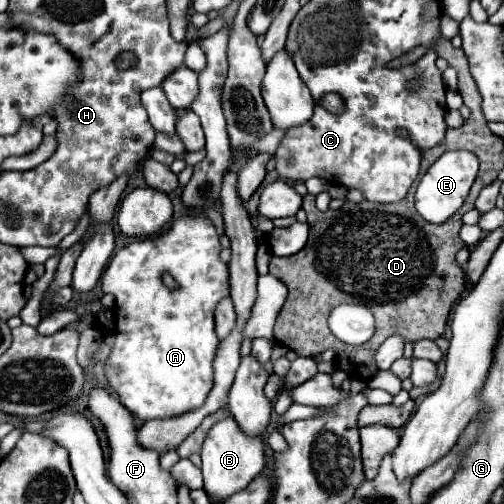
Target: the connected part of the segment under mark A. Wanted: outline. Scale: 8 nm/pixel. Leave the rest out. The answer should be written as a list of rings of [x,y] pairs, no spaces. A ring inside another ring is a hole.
[[[205,215],[181,217],[171,225],[169,231],[151,239],[133,241],[117,251],[101,275],[103,291],[115,295],[115,343],[105,363],[105,377],[119,395],[119,401],[139,421],[189,413],[189,409],[203,405],[207,393],[211,391],[213,359],[219,341],[215,335],[215,307],[223,297],[229,295],[229,271],[219,253],[219,237],[213,223]],[[163,273],[173,273],[175,281],[179,283],[177,291],[171,291],[161,283]]]

